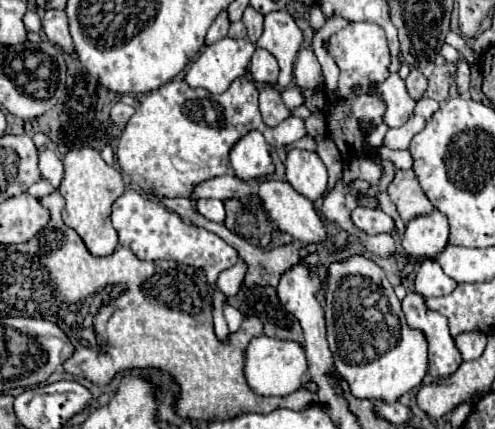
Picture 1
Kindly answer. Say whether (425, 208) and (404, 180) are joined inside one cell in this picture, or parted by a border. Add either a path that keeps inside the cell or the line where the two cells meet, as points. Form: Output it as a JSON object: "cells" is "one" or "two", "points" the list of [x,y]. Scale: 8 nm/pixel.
{"cells":"one","points":[[408,197]]}

